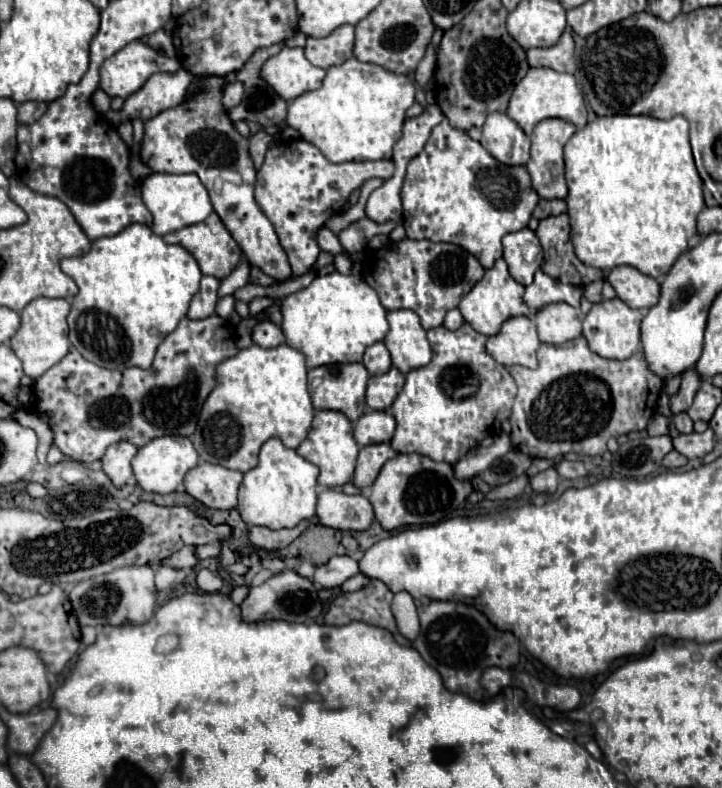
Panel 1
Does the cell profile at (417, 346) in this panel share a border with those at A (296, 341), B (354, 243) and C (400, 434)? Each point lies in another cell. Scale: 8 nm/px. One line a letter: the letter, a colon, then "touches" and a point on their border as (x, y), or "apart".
A: touches (388, 325)
B: apart
C: touches (432, 354)

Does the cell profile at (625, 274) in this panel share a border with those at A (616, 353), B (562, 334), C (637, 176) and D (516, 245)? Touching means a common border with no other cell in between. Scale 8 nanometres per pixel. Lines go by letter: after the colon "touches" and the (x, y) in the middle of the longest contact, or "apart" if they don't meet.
A: touches (629, 305)
B: apart
C: touches (636, 269)
D: apart

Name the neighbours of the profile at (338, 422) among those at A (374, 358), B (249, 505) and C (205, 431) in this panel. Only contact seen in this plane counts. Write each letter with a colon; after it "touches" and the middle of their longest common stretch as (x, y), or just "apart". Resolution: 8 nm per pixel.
A: apart
B: touches (312, 463)
C: touches (308, 430)

